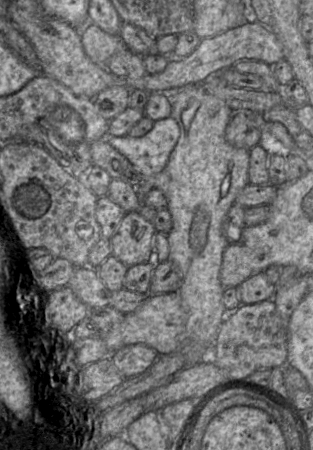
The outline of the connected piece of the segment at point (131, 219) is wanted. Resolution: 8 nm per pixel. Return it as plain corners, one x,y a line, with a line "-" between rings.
138,210
125,213
116,232
110,238
111,255
127,267
153,261
152,244
156,232
153,223
146,220

